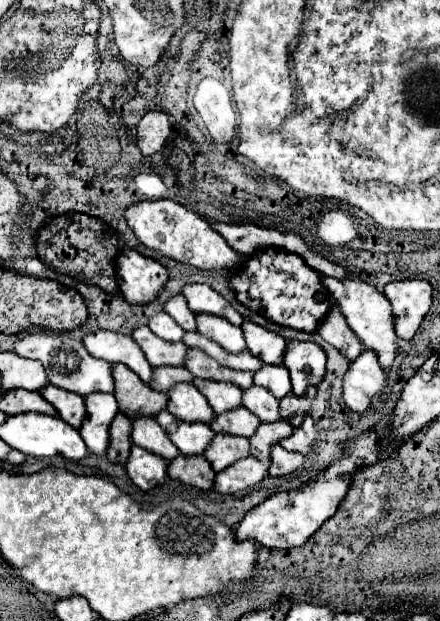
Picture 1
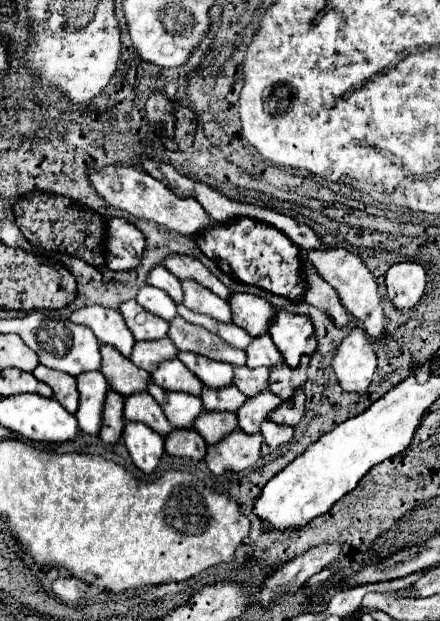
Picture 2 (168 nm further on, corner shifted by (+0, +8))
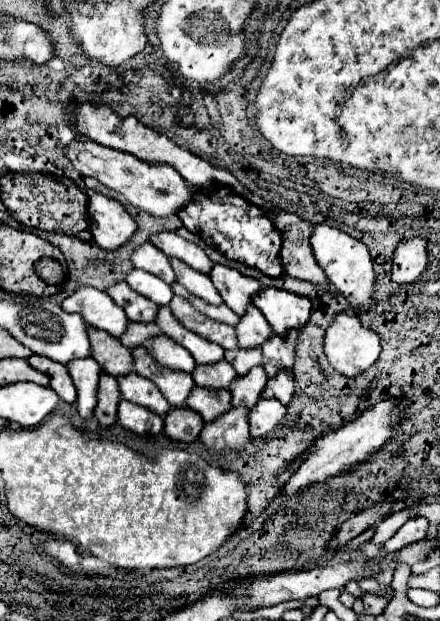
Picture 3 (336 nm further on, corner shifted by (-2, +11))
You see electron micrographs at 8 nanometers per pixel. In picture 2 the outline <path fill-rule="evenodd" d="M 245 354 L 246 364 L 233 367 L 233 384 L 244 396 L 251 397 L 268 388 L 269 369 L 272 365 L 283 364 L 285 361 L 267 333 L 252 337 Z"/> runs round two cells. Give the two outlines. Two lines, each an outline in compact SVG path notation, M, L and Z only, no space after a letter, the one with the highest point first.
M267 333L252 337L252 342L248 345L248 349L245 350L245 354L245 366L248 366L248 368L264 366L271 369L272 365L285 363L283 356L272 341L272 337Z
M248 366L233 367L233 384L244 396L255 396L268 388L269 369L264 366L248 368Z

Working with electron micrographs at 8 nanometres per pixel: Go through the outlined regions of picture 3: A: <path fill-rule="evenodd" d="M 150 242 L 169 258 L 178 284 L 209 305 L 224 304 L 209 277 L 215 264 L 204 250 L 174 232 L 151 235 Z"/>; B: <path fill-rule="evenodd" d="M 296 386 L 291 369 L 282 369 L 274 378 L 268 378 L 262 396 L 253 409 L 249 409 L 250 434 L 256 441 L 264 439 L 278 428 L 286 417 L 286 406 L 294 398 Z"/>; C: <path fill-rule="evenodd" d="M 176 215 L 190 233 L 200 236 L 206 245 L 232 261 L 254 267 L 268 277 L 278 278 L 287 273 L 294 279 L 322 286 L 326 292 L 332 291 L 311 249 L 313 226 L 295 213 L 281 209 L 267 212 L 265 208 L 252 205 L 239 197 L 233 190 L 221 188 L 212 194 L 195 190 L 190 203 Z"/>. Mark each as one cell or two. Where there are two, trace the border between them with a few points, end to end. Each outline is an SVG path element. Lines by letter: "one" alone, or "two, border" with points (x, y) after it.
A: two, border (169, 258), (178, 258), (196, 270), (208, 274)
B: two, border (261, 398), (273, 397), (285, 406)
C: two, border (269, 212), (268, 214), (272, 219), (273, 225), (281, 235), (279, 257), (285, 272)

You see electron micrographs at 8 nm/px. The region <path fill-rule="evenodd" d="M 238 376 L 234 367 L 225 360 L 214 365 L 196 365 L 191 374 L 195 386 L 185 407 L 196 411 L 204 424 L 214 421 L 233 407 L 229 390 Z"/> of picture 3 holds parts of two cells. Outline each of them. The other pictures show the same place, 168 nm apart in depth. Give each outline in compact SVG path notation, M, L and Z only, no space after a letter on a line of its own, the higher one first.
M225 360L214 363L214 365L196 365L191 374L195 386L213 390L230 390L238 376L234 367Z
M194 386L186 399L185 407L196 411L204 424L210 423L233 407L231 393L227 389L213 390Z

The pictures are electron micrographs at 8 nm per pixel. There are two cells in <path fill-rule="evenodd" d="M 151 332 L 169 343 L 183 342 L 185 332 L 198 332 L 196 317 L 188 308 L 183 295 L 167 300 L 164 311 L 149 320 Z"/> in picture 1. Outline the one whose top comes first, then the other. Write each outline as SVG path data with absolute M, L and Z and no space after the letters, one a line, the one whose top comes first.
M183 295L174 296L167 300L164 311L182 327L185 332L198 332L196 317L188 308L188 304Z
M166 311L157 312L156 315L149 320L151 332L159 336L161 340L169 343L183 342L185 330L182 329L176 321L166 313Z

